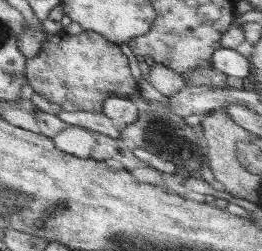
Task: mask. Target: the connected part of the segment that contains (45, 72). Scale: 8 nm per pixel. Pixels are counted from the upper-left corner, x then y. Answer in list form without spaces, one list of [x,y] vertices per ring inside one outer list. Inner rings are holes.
[[[84,30],[80,35],[63,34],[63,39],[57,37],[60,37],[60,34],[53,35],[49,41],[43,43],[35,57],[27,58],[25,73],[35,94],[60,105],[61,109],[67,112],[87,111],[97,114],[102,113],[104,101],[108,97],[136,95],[136,80],[130,73],[129,60],[121,52],[120,45],[113,44],[99,33],[90,30]]]

